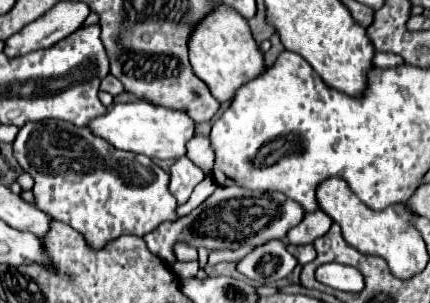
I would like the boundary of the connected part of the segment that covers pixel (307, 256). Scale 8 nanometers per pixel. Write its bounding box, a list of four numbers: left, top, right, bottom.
[288,244,316,264]

